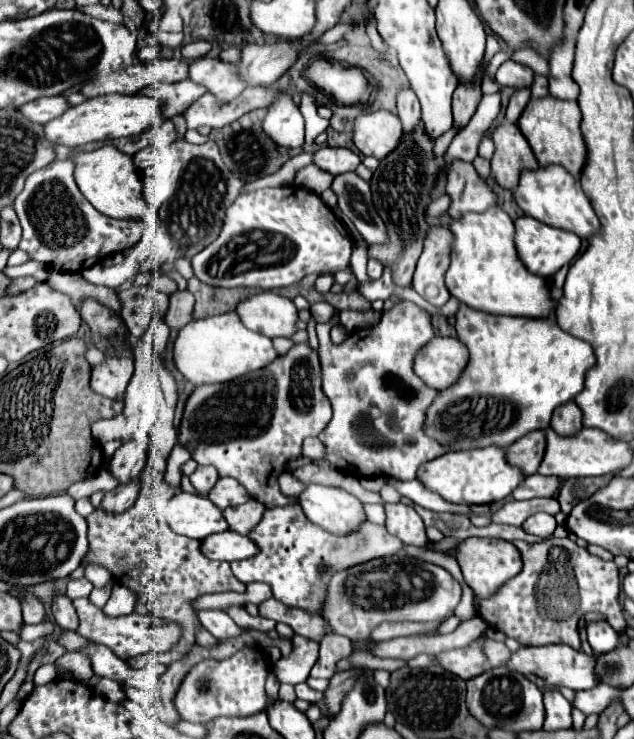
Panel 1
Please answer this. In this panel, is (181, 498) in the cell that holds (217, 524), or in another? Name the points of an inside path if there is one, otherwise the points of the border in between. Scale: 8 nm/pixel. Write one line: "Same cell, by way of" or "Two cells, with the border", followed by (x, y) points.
Same cell, by way of (209, 525)

